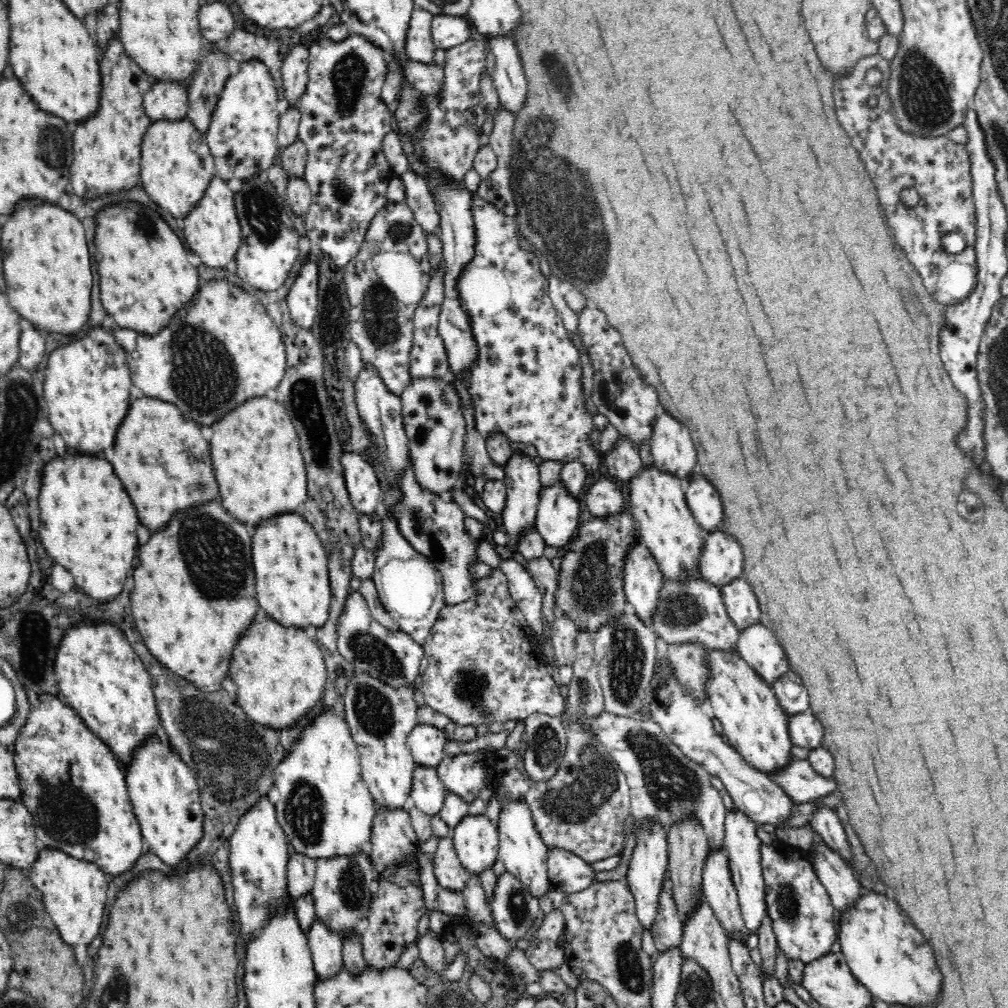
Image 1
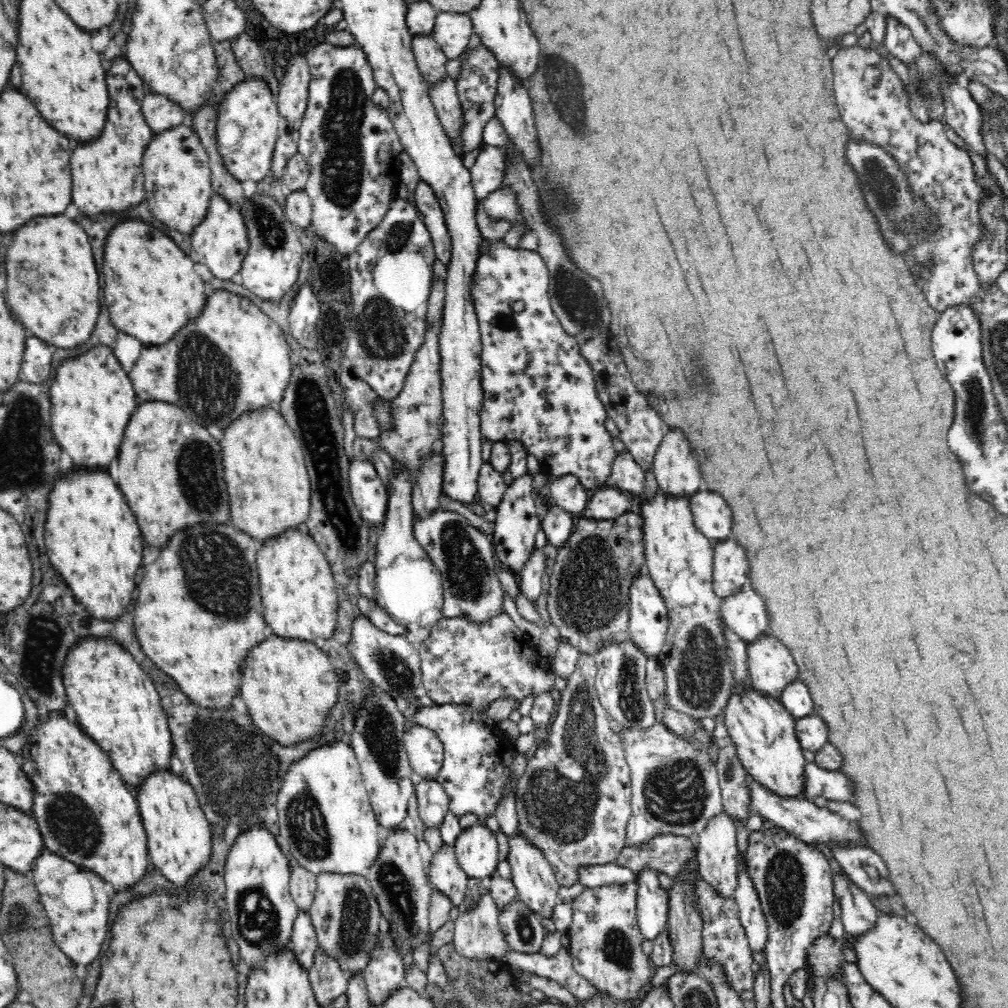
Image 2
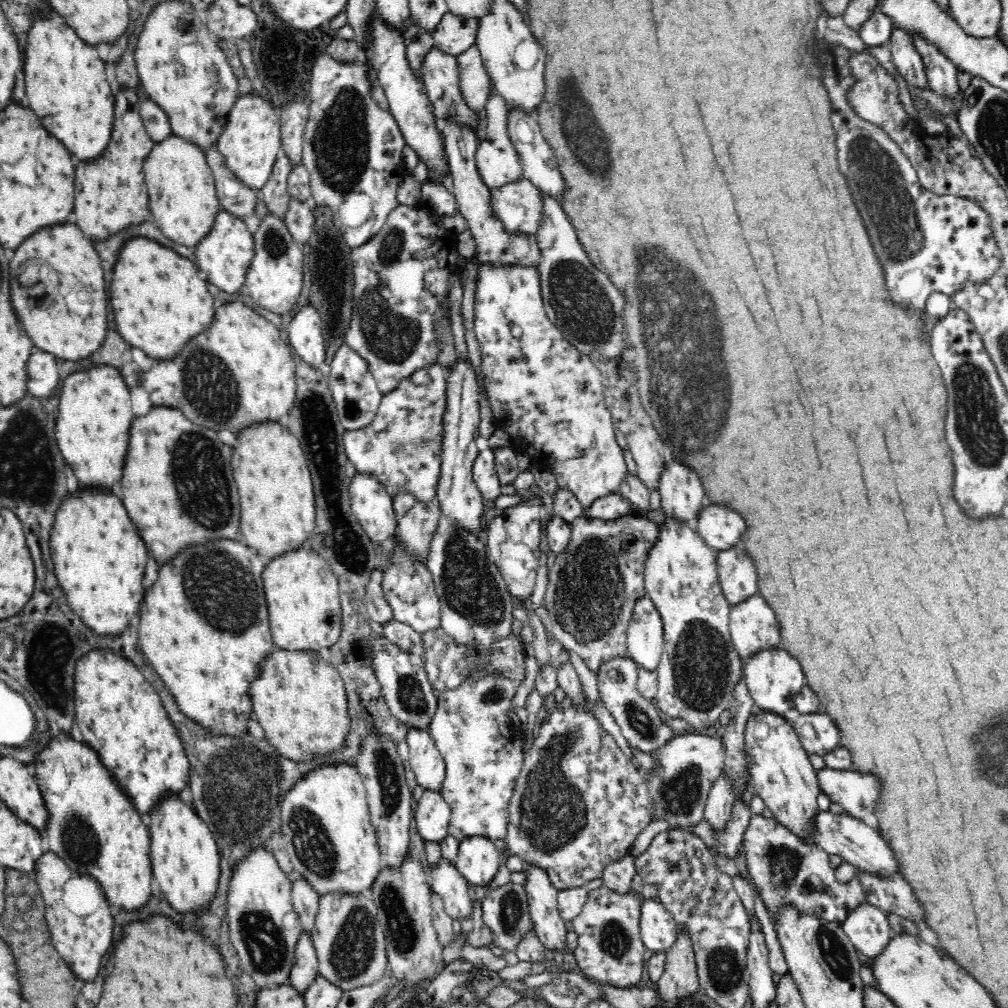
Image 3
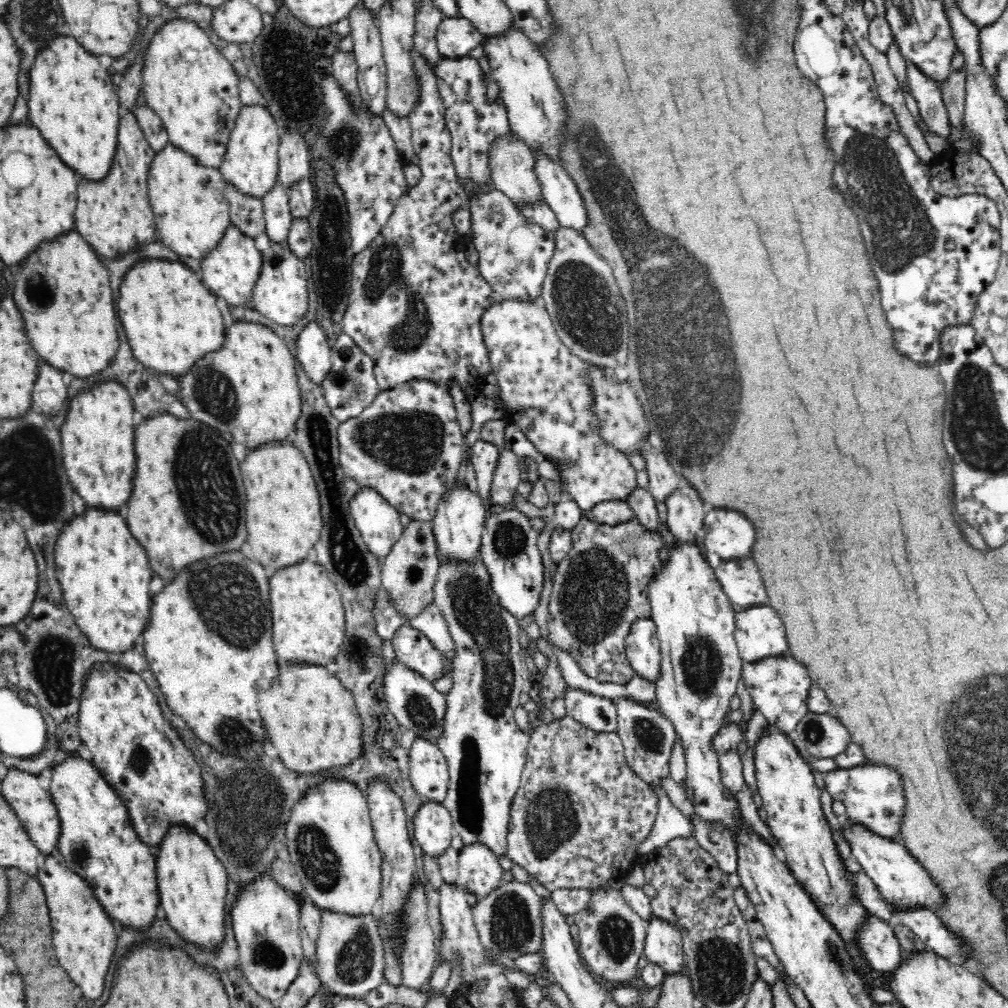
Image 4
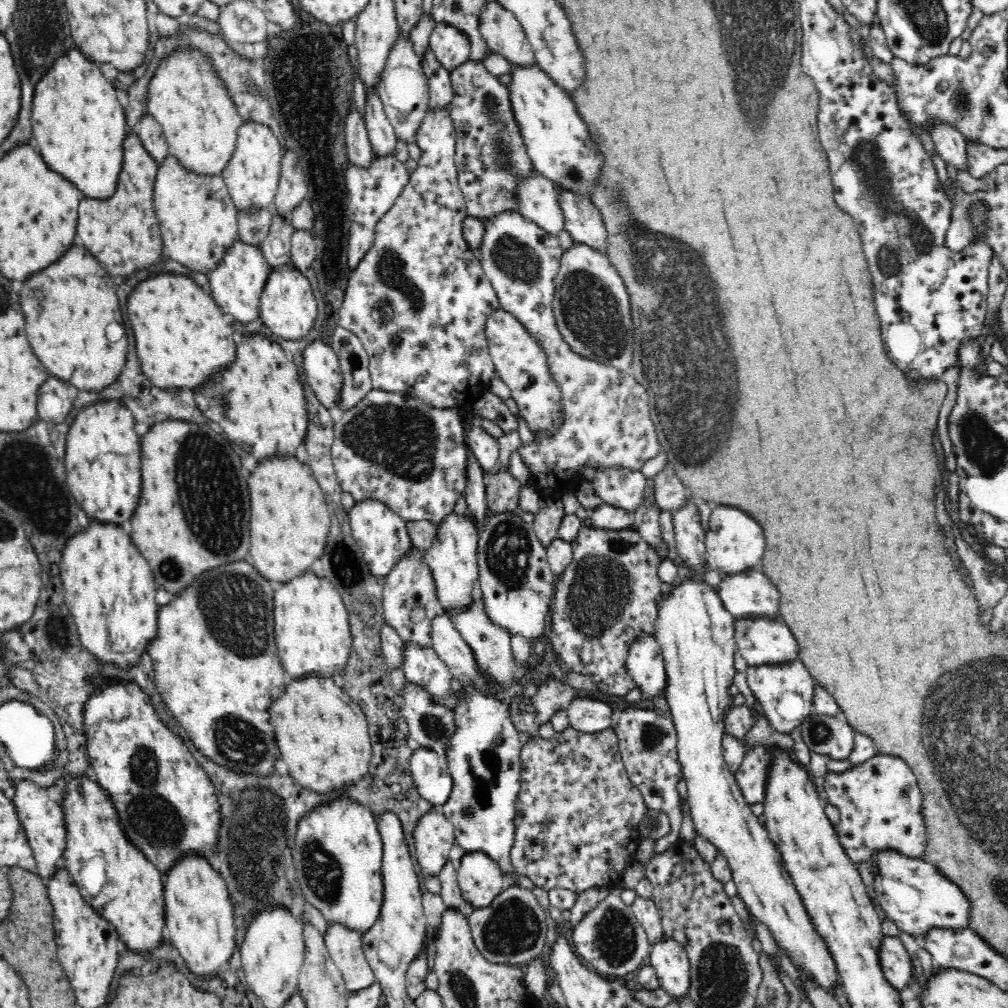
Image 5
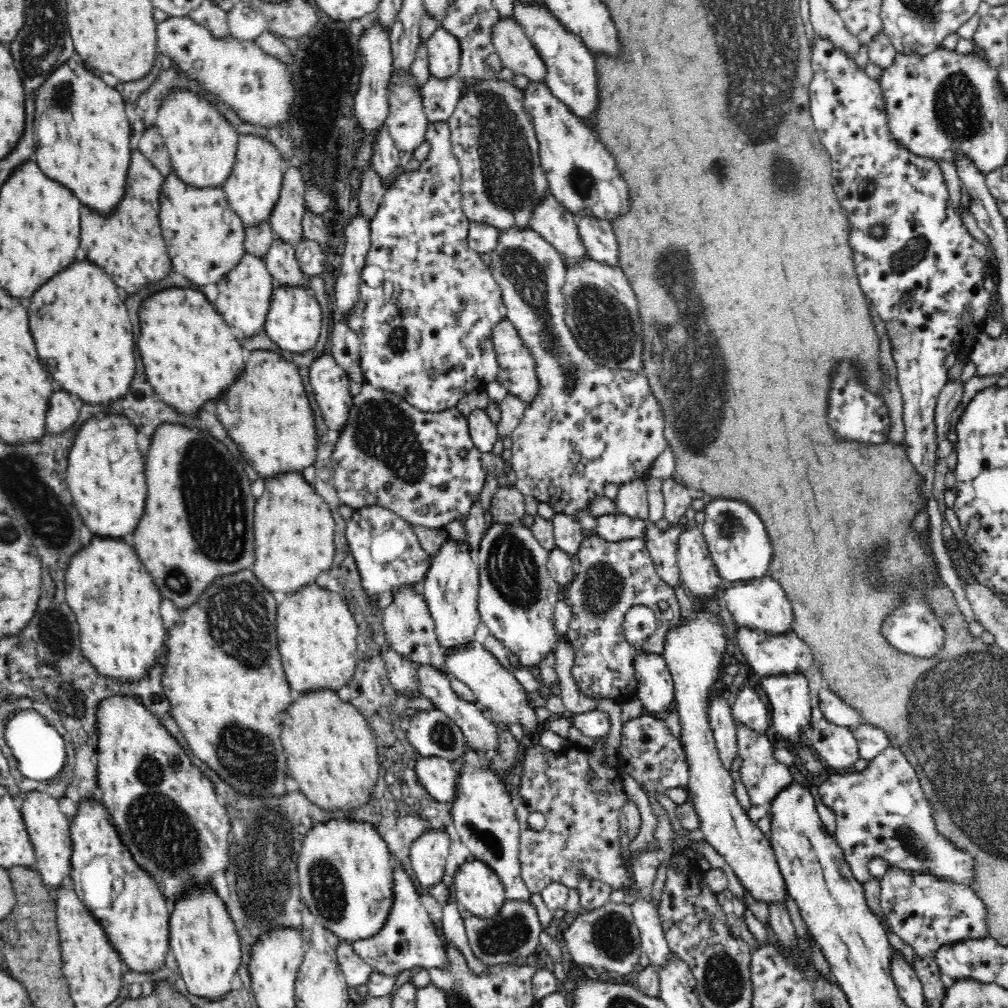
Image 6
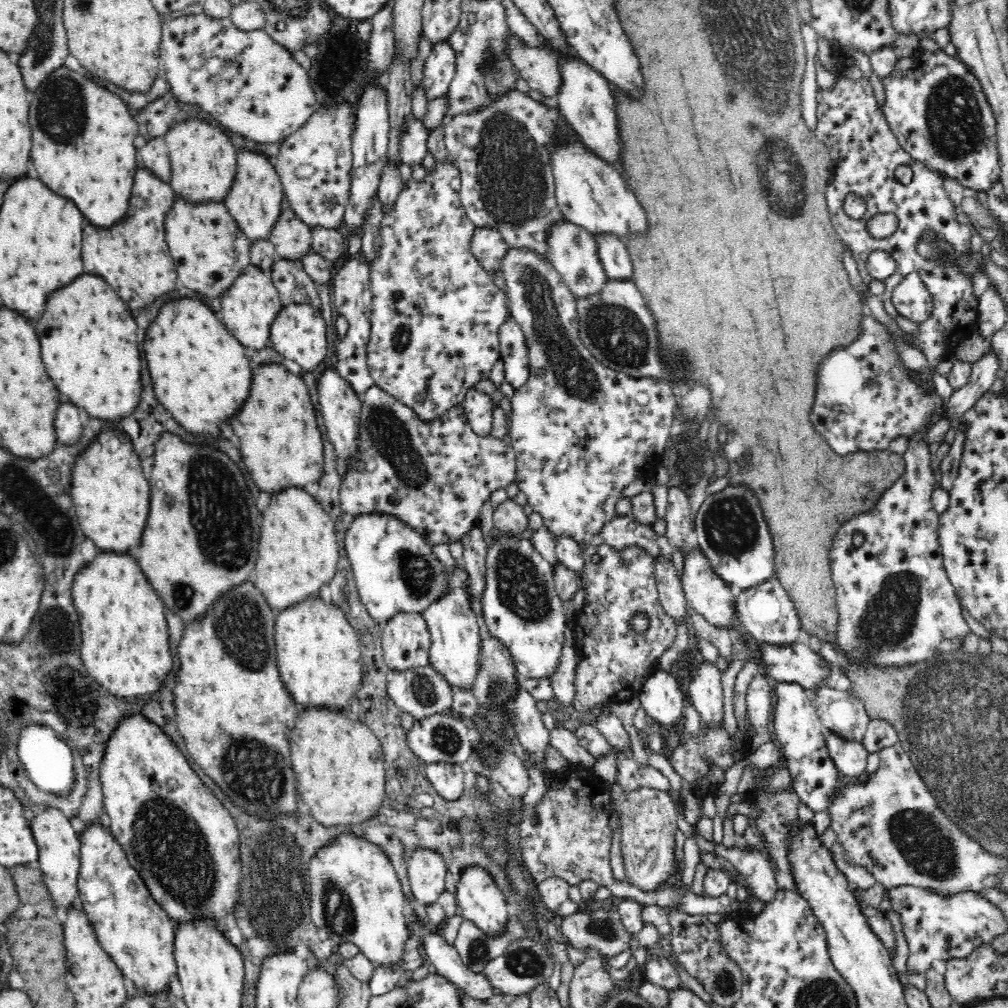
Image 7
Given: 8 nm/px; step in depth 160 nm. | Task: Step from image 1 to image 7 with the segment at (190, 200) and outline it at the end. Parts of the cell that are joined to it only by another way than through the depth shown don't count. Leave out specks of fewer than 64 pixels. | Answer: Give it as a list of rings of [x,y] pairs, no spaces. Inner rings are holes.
[[[176,198],[166,216],[165,239],[173,256],[179,286],[197,292],[209,301],[218,298],[251,265],[251,242],[239,230],[225,203],[190,204]]]

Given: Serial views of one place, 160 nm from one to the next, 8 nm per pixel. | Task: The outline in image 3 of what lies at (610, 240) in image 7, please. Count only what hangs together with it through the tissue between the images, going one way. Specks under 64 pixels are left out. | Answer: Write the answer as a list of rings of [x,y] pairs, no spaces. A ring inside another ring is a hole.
[[[511,111],[508,133],[510,133],[512,141],[514,141],[516,151],[520,153],[525,178],[532,185],[536,186],[542,195],[553,198],[561,203],[564,194],[566,194],[566,184],[564,184],[562,174],[560,174],[559,164],[554,156],[554,151],[541,133],[537,118]]]

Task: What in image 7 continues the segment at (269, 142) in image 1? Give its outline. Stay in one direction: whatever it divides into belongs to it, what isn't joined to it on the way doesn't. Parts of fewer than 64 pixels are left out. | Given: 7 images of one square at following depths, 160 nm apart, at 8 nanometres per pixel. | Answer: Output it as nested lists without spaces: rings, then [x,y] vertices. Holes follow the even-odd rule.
[[[246,148],[237,150],[237,170],[231,194],[226,197],[225,207],[231,214],[239,230],[251,243],[269,240],[270,232],[282,214],[285,195],[281,180],[275,174],[272,161],[263,154],[254,154]]]

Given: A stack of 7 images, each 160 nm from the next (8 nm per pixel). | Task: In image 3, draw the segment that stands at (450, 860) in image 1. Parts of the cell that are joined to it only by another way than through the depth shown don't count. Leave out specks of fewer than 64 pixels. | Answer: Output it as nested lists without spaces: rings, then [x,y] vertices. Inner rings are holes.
[[[440,860],[436,868],[431,868],[432,892],[438,894],[443,902],[446,914],[452,920],[468,920],[474,914],[473,902],[470,899],[468,882],[458,874],[452,862]]]

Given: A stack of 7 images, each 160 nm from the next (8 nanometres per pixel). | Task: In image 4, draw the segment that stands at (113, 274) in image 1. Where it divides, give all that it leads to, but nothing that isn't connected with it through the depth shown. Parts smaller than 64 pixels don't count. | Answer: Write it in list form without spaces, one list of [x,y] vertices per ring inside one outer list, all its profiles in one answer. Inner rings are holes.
[[[150,260],[142,262],[126,276],[124,286],[120,286],[120,300],[118,300],[118,314],[120,322],[126,330],[128,342],[134,348],[136,360],[158,374],[170,374],[174,378],[186,376],[198,360],[202,360],[208,352],[218,352],[224,344],[227,336],[224,316],[218,302],[207,287],[203,285],[200,275],[195,273],[188,265],[182,266],[184,262],[162,262],[162,260]]]

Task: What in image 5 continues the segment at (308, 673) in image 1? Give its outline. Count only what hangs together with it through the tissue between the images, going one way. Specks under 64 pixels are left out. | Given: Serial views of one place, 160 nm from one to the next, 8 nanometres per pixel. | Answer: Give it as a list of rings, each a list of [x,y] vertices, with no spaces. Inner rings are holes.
[[[310,677],[304,678],[304,680],[290,680],[289,684],[290,688],[286,688],[286,694],[284,694],[284,696],[280,696],[282,700],[278,699],[278,704],[274,706],[274,712],[272,712],[272,707],[269,711],[270,716],[272,716],[272,718],[270,718],[270,722],[274,720],[274,728],[278,728],[278,732],[276,732],[276,740],[278,740],[280,748],[282,748],[282,758],[284,758],[284,762],[288,764],[292,778],[294,778],[298,784],[302,784],[304,788],[307,788],[312,792],[316,792],[317,794],[328,794],[331,797],[340,794],[344,788],[354,786],[356,782],[360,782],[362,778],[365,778],[366,774],[368,774],[368,768],[370,768],[372,742],[370,742],[370,734],[368,734],[368,730],[366,730],[364,714],[360,712],[360,708],[352,708],[352,706],[354,706],[354,702],[352,702],[352,699],[346,694],[346,692],[334,683],[332,678]],[[300,682],[302,682],[302,684],[300,684]],[[350,702],[352,702],[352,704],[350,704]],[[342,724],[350,726],[350,730],[348,730],[348,732],[342,732]]]

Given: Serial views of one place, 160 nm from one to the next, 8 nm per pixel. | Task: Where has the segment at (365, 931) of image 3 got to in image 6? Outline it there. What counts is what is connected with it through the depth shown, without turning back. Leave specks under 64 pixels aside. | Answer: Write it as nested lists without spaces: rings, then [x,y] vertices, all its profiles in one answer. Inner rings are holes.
[[[340,941],[335,951],[343,977],[350,987],[367,984],[373,973],[372,967],[356,955],[351,946],[352,943]]]

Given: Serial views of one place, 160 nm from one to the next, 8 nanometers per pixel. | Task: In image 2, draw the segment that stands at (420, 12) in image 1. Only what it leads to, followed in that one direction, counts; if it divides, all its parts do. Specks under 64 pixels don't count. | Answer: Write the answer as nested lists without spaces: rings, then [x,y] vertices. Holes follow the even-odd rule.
[[[433,35],[414,36],[411,44],[417,68],[429,88],[436,87],[449,78],[447,72],[449,59]]]

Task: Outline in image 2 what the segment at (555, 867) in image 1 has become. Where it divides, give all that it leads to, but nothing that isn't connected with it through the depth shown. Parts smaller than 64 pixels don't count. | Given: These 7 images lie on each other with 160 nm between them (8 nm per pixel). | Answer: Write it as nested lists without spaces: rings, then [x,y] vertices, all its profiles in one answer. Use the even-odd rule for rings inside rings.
[[[616,861],[586,866],[580,870],[580,880],[578,880],[582,885],[592,888],[610,886],[610,884],[626,884],[630,881],[636,881],[635,872]]]

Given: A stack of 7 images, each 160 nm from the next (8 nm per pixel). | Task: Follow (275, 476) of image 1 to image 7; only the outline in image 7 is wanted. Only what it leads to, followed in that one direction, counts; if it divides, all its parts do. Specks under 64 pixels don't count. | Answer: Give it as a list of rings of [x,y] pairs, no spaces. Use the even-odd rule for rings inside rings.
[[[304,489],[290,490],[272,502],[272,510],[264,516],[256,578],[252,584],[260,590],[274,612],[280,613],[288,607],[318,596],[320,588],[330,584],[341,556],[334,524],[330,516]]]

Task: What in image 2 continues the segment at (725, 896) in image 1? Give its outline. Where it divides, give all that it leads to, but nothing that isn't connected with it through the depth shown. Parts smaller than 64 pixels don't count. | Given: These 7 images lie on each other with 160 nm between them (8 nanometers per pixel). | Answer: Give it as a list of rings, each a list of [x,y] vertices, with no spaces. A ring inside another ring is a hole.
[[[726,812],[716,814],[710,818],[698,836],[698,864],[699,870],[706,881],[710,881],[722,895],[732,895],[738,884],[738,862],[736,824],[732,822]]]

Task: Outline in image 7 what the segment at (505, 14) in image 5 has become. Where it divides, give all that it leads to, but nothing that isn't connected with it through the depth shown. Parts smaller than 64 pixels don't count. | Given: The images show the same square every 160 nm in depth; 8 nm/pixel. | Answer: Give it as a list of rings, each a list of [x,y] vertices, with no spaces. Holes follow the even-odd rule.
[[[515,36],[508,46],[511,60],[529,88],[555,101],[563,84],[563,67],[556,56],[543,48],[526,47]]]

